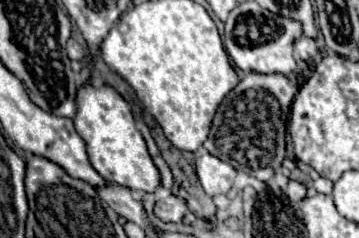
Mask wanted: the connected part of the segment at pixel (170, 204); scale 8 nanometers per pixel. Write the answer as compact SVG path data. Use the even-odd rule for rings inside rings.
M168 196L166 200L158 200L154 204L154 214L162 220L162 222L182 222L184 214L186 214L186 204L176 198L176 196Z

